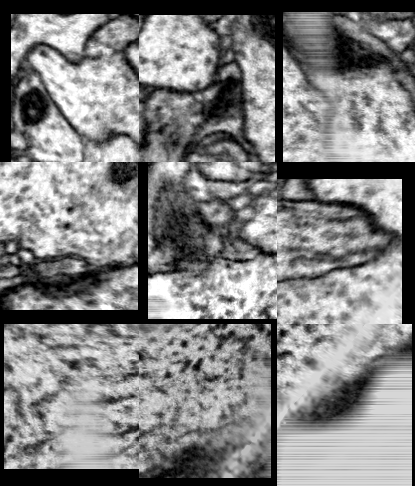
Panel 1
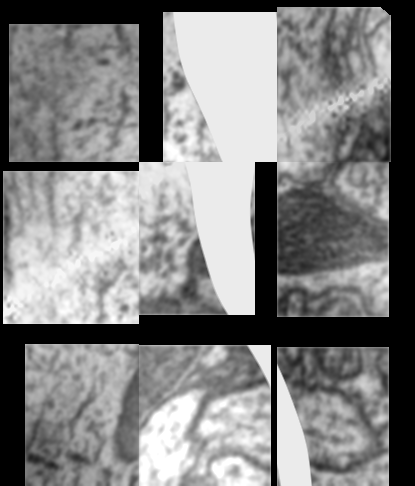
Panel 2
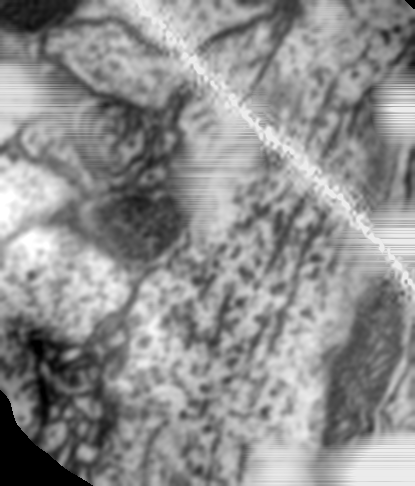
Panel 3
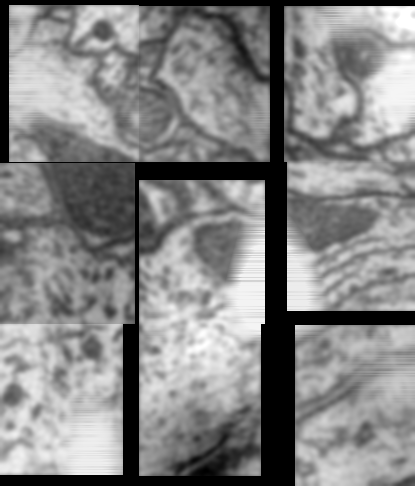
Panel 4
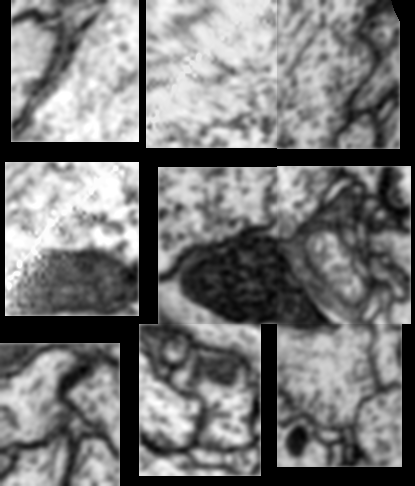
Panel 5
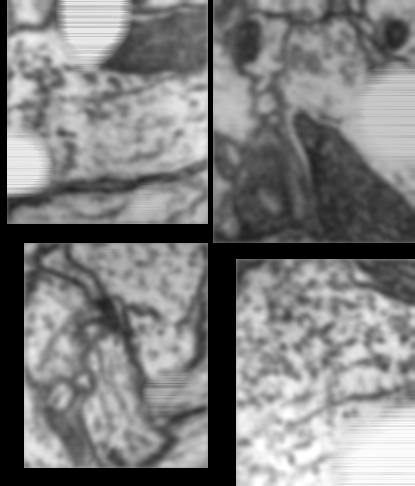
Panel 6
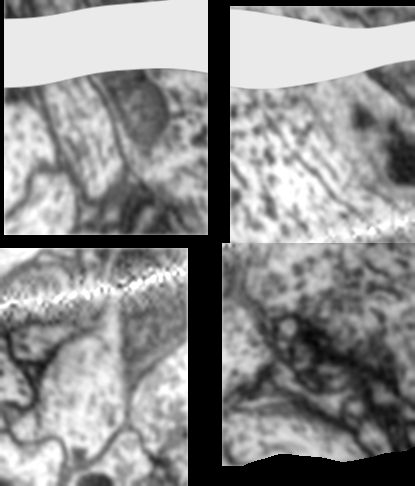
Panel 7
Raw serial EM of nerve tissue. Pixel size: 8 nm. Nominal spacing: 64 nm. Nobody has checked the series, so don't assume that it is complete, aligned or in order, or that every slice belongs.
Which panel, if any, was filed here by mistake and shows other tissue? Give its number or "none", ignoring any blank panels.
none

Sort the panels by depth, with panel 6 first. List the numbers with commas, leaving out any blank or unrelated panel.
6, 5, 2, 4, 7, 3, 1

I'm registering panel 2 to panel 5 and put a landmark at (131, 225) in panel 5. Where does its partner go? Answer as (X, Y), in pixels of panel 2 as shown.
(144, 269)

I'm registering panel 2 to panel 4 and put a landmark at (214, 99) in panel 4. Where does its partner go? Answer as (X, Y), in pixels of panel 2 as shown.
(304, 411)

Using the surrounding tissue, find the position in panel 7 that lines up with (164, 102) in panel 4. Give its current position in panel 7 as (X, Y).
(18, 279)

